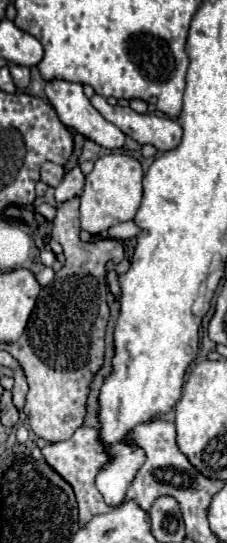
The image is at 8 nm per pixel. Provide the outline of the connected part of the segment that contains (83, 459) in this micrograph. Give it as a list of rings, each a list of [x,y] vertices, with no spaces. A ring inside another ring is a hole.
[[[80,427],[70,439],[60,441],[60,443],[50,443],[42,451],[44,451],[44,459],[48,461],[48,465],[52,465],[52,469],[56,469],[72,485],[72,489],[76,493],[78,509],[80,509],[80,525],[84,525],[84,521],[88,521],[88,517],[112,511],[112,507],[108,507],[104,503],[104,499],[100,497],[96,483],[94,483],[100,465],[104,465],[104,461],[108,461],[108,457],[104,457],[104,449],[100,449],[100,441],[96,441],[96,429]]]

